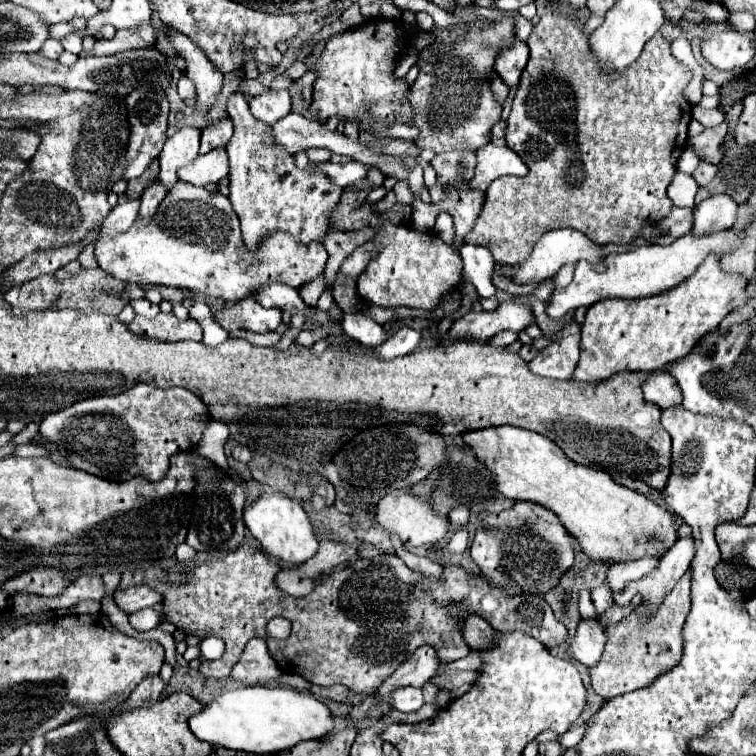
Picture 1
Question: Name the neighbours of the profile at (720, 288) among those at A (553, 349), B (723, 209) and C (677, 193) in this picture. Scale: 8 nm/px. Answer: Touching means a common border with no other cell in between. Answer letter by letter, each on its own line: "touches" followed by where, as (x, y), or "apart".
A: touches (579, 351)
B: apart
C: apart

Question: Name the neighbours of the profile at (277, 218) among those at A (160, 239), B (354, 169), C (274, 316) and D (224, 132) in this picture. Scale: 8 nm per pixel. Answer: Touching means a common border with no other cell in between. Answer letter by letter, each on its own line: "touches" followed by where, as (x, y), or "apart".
A: touches (269, 235)
B: touches (327, 176)
C: apart
D: touches (233, 129)

